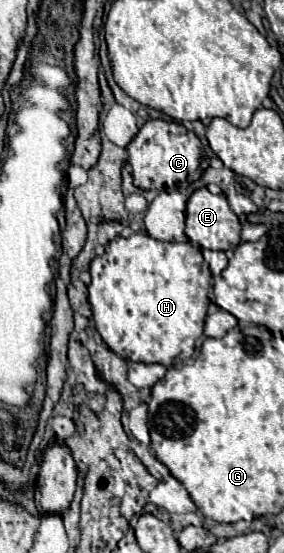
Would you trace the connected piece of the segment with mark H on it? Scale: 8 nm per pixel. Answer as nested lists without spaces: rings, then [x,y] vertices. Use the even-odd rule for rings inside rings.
[[[134,233],[130,237],[120,237],[106,245],[104,255],[94,257],[90,263],[92,283],[88,285],[88,303],[92,309],[92,319],[96,331],[104,343],[122,359],[140,363],[160,363],[174,365],[178,359],[190,359],[194,345],[204,331],[206,309],[210,305],[208,291],[212,275],[208,263],[204,261],[198,247],[192,243],[164,243],[156,241],[146,233]]]

